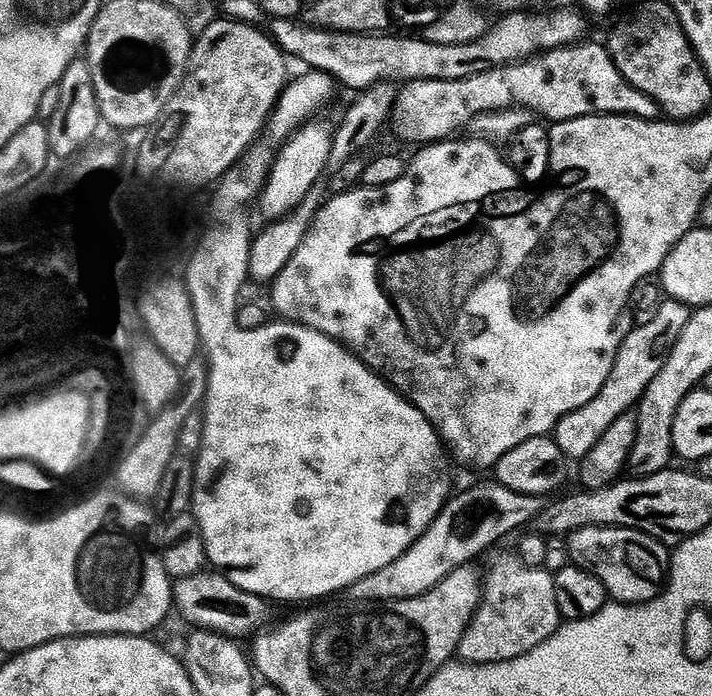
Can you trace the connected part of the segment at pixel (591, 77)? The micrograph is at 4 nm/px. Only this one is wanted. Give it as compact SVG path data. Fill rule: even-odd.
M603 43L571 44L563 48L547 49L551 56L556 56L556 60L552 60L552 76L544 76L544 80L552 80L552 104L546 105L543 111L545 117L549 117L556 124L587 116L597 118L635 116L641 120L661 119L660 107L649 96L639 92L622 75Z

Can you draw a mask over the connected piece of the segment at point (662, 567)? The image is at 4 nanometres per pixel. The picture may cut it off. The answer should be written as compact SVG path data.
M583 528L571 533L570 552L606 586L613 601L629 606L649 604L669 583L670 552L659 540L629 528Z

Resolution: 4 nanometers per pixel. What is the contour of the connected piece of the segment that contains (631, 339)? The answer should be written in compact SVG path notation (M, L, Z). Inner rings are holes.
M671 298L665 299L662 310L658 310L651 322L636 324L624 337L616 355L614 370L610 370L610 378L606 378L606 386L602 386L602 390L598 390L598 394L586 406L571 412L569 416L563 416L556 423L554 439L569 461L579 462L590 455L606 430L610 430L610 426L614 426L622 414L633 411L639 405L650 382L658 378L658 370L666 366L666 358L670 358L674 342L682 338L682 330L686 330L689 315L687 304L680 304Z

